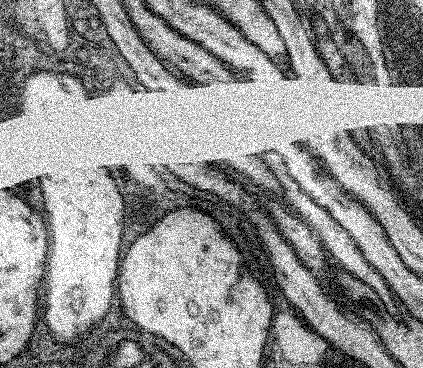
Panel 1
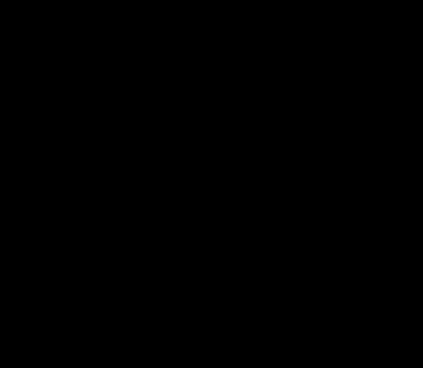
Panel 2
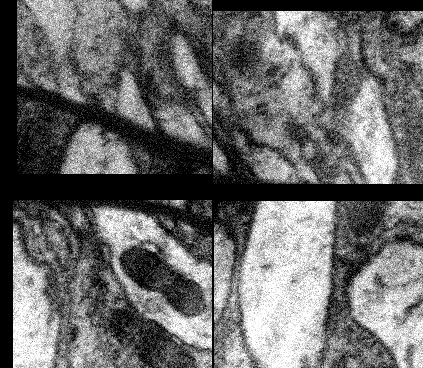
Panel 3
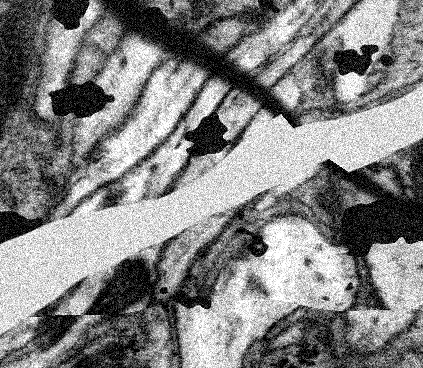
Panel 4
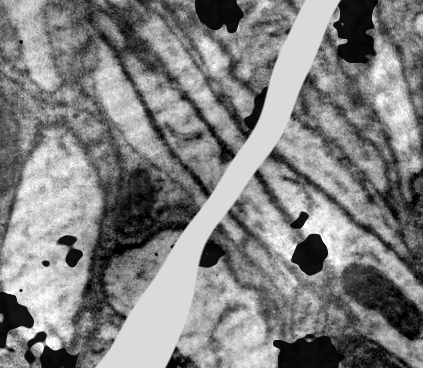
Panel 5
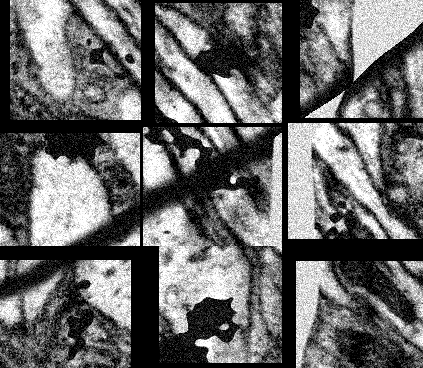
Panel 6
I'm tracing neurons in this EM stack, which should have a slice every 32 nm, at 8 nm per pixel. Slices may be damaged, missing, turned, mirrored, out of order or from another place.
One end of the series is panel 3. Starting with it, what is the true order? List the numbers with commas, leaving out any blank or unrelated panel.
3, 5, 4, 6, 1

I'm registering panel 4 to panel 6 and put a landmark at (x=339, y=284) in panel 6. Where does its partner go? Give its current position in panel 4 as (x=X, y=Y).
(x=150, y=298)

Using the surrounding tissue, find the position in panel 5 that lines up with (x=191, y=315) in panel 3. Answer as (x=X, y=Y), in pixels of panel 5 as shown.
(x=411, y=339)

